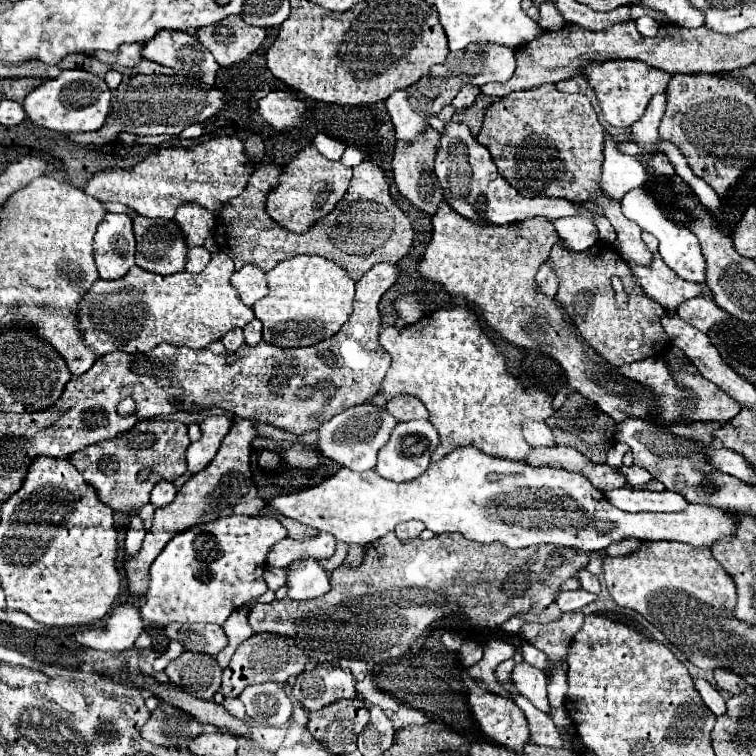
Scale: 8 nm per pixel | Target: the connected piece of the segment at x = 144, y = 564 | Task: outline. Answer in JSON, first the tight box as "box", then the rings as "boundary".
{"box":[125,418,265,596],"boundary":[[[233,418],[229,434],[223,438],[215,458],[211,464],[193,474],[179,490],[177,496],[171,504],[157,508],[153,516],[153,526],[147,530],[147,536],[141,544],[141,550],[137,556],[133,556],[125,564],[125,572],[129,578],[129,592],[133,596],[143,596],[149,586],[149,566],[157,558],[159,550],[165,548],[165,544],[177,534],[183,532],[195,524],[217,520],[223,516],[231,514],[247,514],[247,516],[257,516],[259,510],[265,506],[265,500],[259,498],[257,488],[253,484],[251,476],[251,464],[249,464],[249,454],[251,454],[251,440],[257,436],[255,422],[247,418]]]}

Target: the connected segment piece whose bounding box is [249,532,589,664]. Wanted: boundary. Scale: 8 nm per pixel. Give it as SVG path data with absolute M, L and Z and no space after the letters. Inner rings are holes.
M391 532L367 546L365 560L359 568L339 566L331 574L331 590L317 600L291 602L291 598L273 600L269 604L255 604L249 610L249 624L253 632L277 632L295 638L305 654L319 662L335 662L337 658L359 658L365 662L385 662L401 656L411 642L423 634L427 626L447 614L463 614L479 628L501 626L515 614L539 614L557 596L559 586L583 570L589 554L563 546L531 546L523 550L507 550L501 542L479 544L461 534L439 534L431 540L409 540L405 544Z

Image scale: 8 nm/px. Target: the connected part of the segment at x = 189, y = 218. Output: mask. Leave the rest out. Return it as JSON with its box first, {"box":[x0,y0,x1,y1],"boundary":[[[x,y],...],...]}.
{"box":[175,202,215,248],"boundary":[[[183,202],[183,206],[179,206],[175,214],[175,220],[183,228],[189,248],[201,246],[215,228],[215,214],[211,214],[205,206],[199,206],[197,202]]]}

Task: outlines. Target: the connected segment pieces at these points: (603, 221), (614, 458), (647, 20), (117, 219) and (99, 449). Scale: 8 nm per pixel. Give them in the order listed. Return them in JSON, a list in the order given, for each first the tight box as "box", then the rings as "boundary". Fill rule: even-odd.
[{"box":[593,215,617,244],"boundary":[[[601,215],[593,217],[593,220],[595,226],[598,228],[600,240],[608,244],[613,244],[617,234],[607,218]]]},{"box":[607,442,630,468],"boundary":[[[617,442],[611,450],[609,450],[609,454],[607,454],[607,464],[609,466],[615,466],[615,468],[619,468],[621,466],[621,460],[623,460],[624,454],[630,450],[630,447],[623,443]]]},{"box":[635,16,660,37],"boundary":[[[643,16],[637,19],[635,22],[637,29],[644,36],[653,37],[657,35],[660,25],[652,17]]]},{"box":[95,214,135,280],"boundary":[[[107,214],[95,232],[95,264],[103,280],[123,278],[135,266],[135,238],[127,214]]]},{"box":[69,420,191,516],"boundary":[[[145,420],[135,424],[123,436],[113,440],[105,440],[93,446],[87,446],[69,456],[69,462],[81,472],[85,482],[95,488],[99,500],[111,506],[117,512],[133,516],[137,508],[149,502],[151,488],[155,482],[169,480],[173,482],[181,476],[185,466],[185,450],[191,444],[187,436],[187,426],[177,420]],[[143,468],[151,468],[151,478],[147,482],[137,480],[137,472]]]}]

